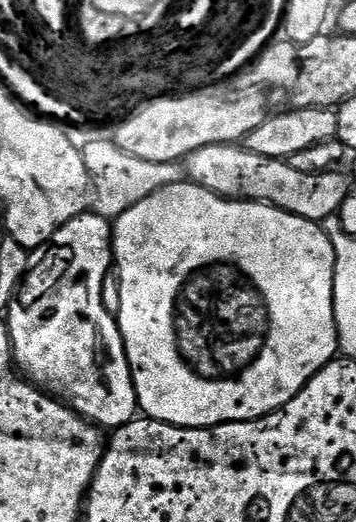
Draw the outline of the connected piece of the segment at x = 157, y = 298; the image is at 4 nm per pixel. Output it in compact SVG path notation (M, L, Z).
M187 179L158 189L114 218L113 265L121 283L121 307L117 320L135 384L135 400L150 420L186 429L212 429L214 425L230 421L255 421L285 407L285 403L297 396L317 371L336 360L340 348L335 318L335 252L331 234L323 228L320 222L286 213L266 201L232 199Z

